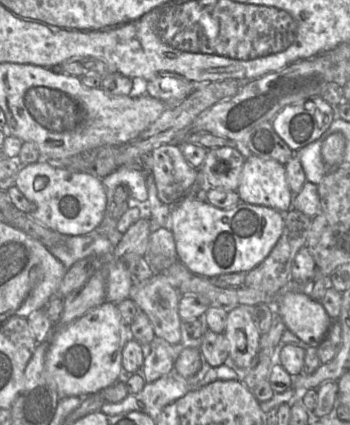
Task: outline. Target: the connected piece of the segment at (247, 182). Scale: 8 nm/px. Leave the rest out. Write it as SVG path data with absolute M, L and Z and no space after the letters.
M254 154L245 159L239 186L240 201L263 205L282 213L292 209L294 194L287 183L285 166Z

